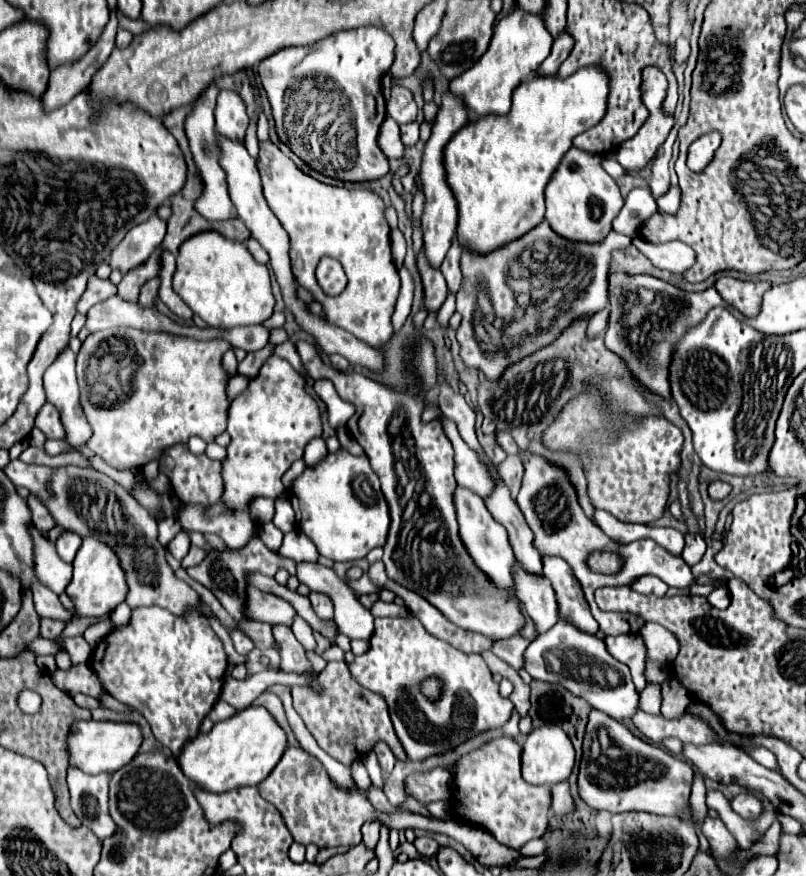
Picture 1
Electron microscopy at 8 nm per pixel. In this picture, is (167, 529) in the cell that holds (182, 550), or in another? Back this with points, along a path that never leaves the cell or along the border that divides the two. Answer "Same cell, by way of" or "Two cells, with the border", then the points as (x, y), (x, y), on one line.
Two cells, with the border (167, 549), (168, 544), (170, 544), (170, 542), (181, 531)

